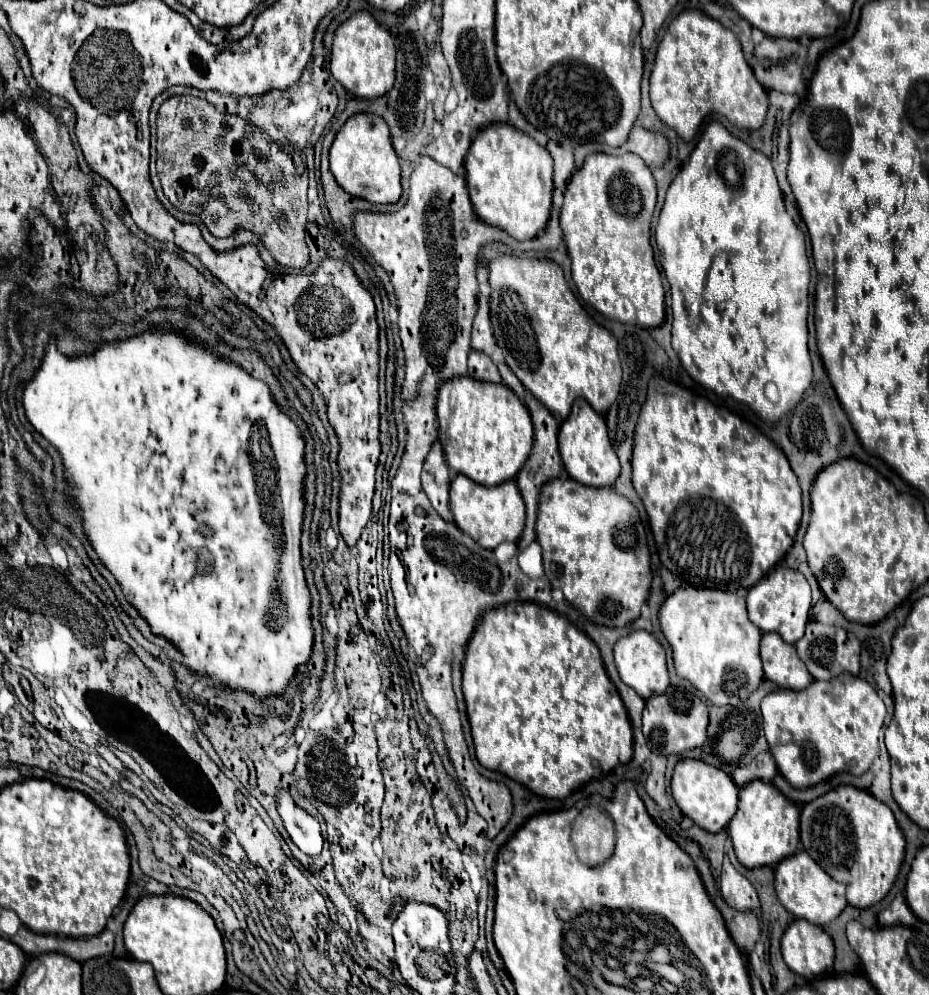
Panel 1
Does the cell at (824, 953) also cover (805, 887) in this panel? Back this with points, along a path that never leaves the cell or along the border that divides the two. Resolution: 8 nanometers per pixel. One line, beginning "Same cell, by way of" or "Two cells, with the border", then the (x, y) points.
Two cells, with the border (792, 918), (808, 920), (808, 922), (816, 924), (816, 926), (823, 927)

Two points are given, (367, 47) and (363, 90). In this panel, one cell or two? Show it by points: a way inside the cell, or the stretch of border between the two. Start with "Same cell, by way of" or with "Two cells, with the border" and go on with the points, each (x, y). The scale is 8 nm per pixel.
Same cell, by way of (361, 68)

